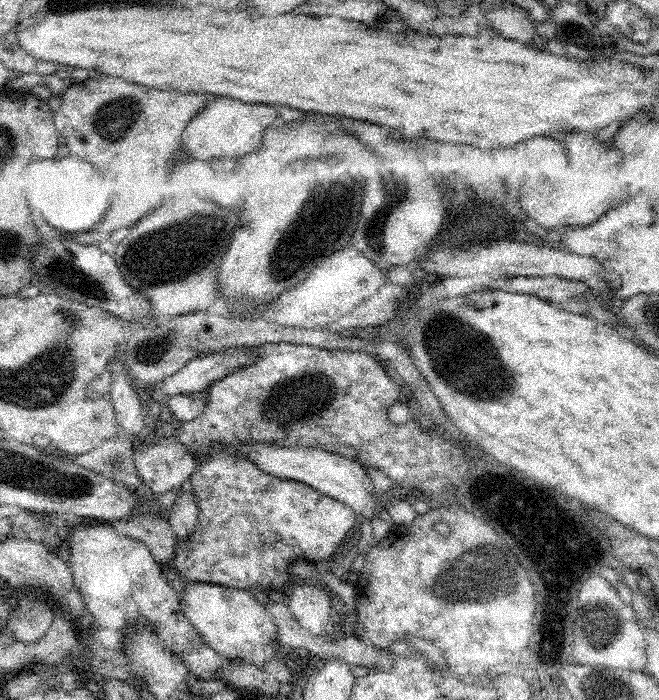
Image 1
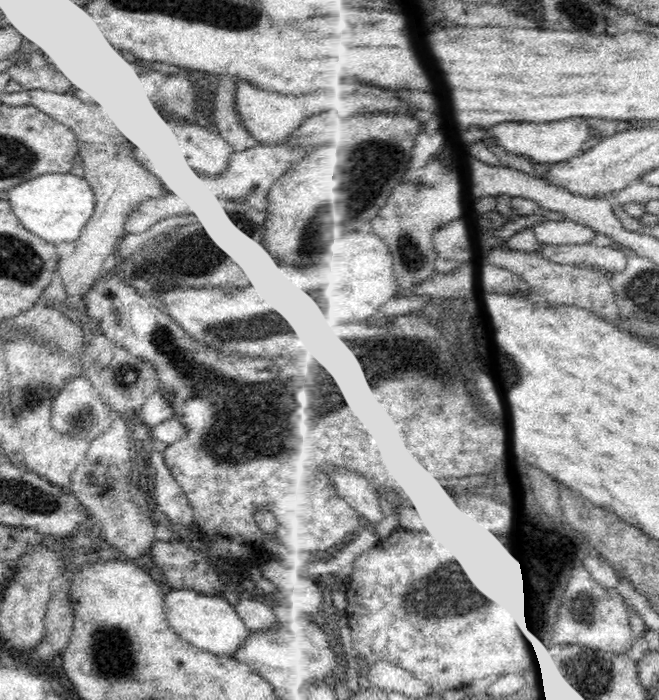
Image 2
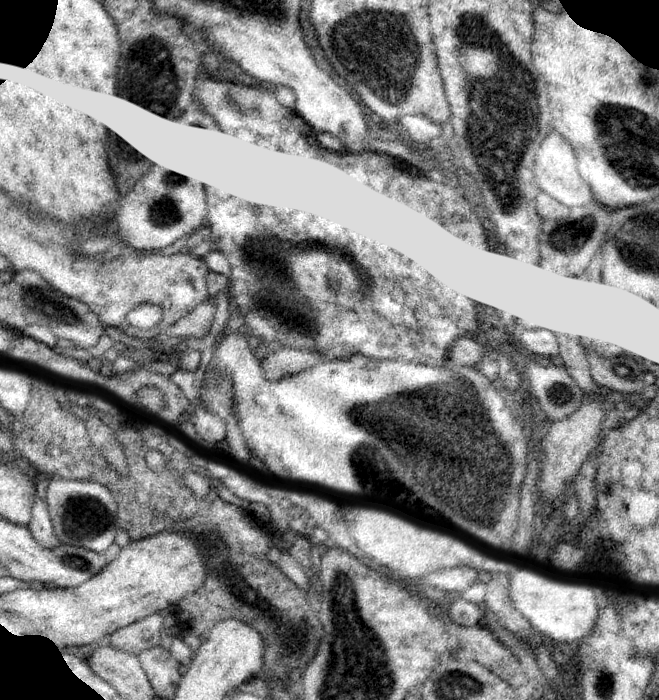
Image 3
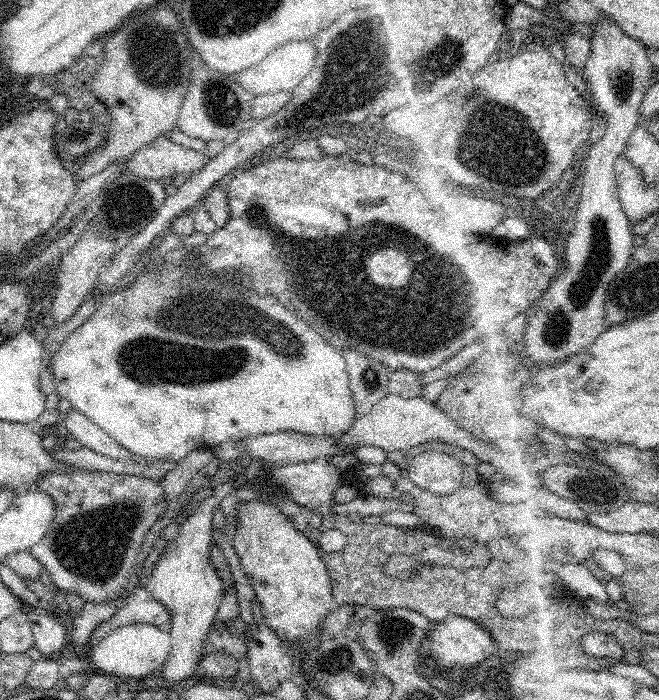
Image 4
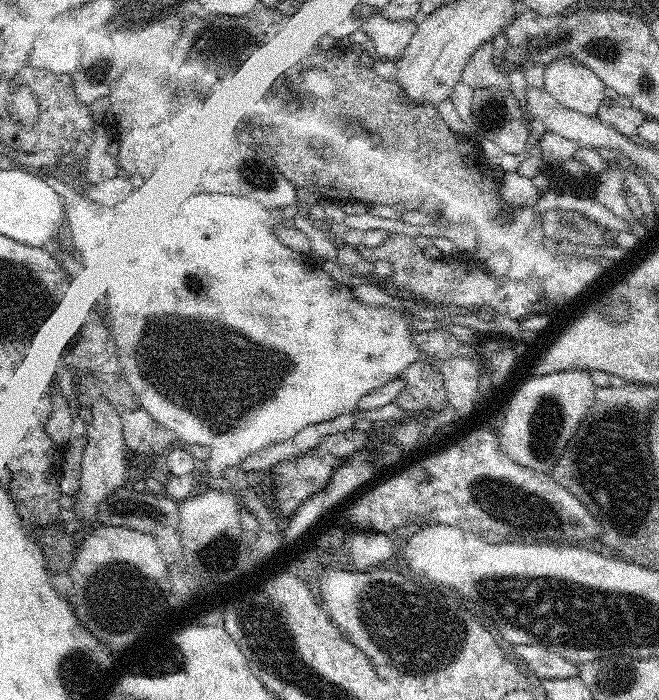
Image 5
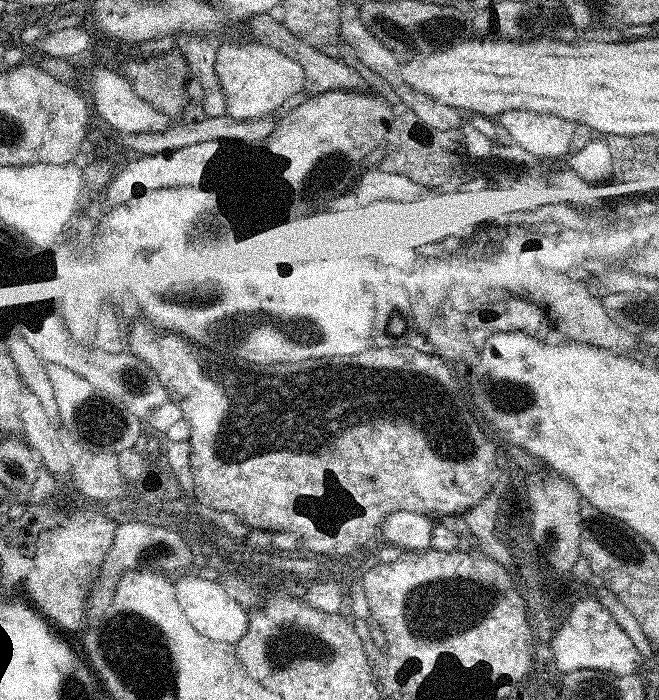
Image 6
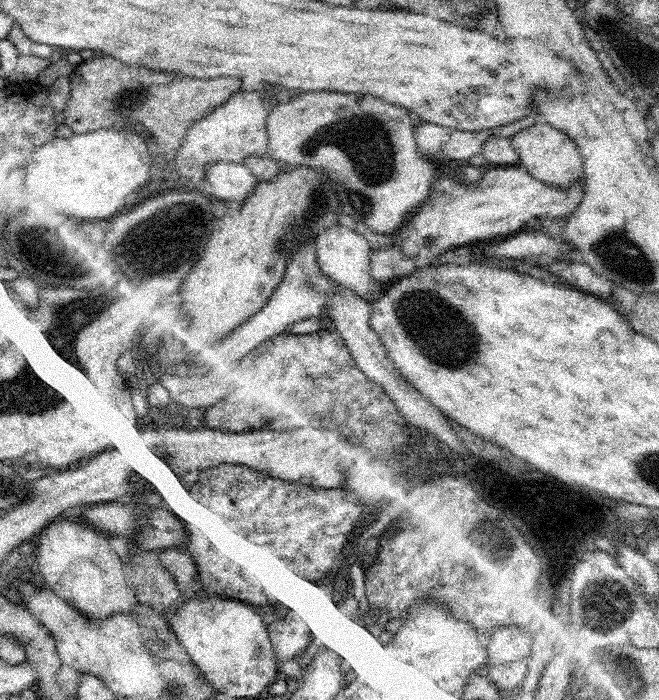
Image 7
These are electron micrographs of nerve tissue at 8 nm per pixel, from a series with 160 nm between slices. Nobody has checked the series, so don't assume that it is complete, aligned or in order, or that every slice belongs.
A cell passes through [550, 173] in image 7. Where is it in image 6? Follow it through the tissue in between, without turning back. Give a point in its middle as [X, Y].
[542, 136]

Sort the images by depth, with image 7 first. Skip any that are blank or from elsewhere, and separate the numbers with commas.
7, 1, 2, 6, 4, 3, 5

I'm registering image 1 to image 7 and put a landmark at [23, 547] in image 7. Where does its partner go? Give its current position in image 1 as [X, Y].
[35, 532]

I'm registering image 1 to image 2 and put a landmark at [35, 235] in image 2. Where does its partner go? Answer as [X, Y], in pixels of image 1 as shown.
[40, 227]

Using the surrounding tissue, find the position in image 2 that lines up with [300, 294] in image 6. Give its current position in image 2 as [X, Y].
[318, 276]

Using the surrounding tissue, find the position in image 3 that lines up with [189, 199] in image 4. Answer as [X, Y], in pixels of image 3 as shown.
[518, 367]

